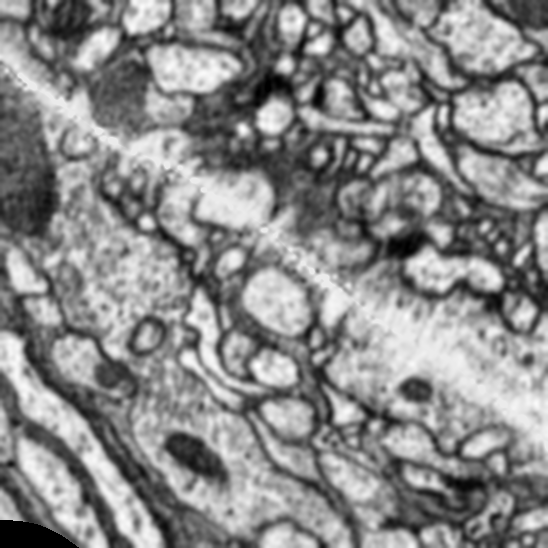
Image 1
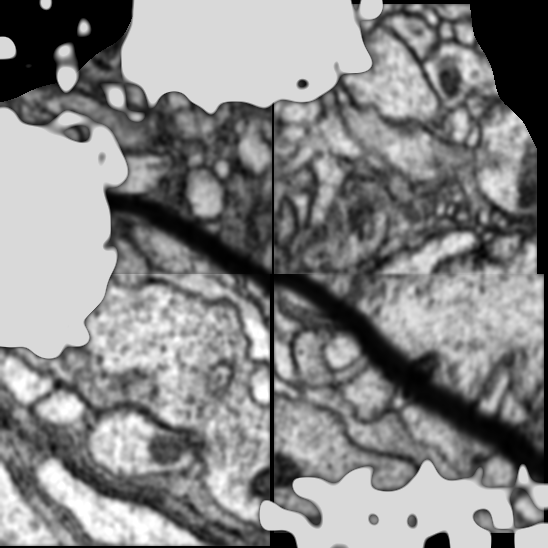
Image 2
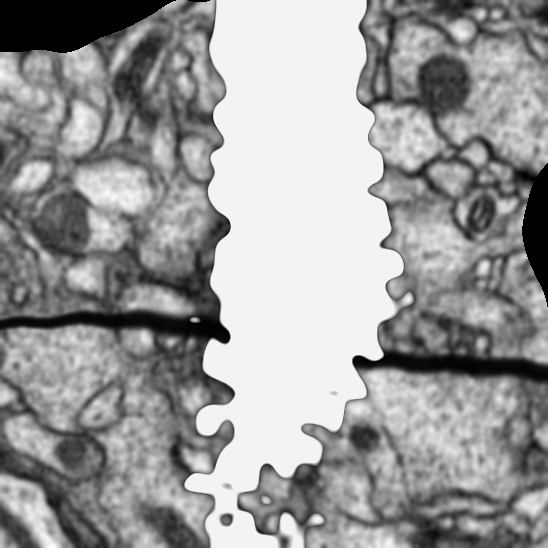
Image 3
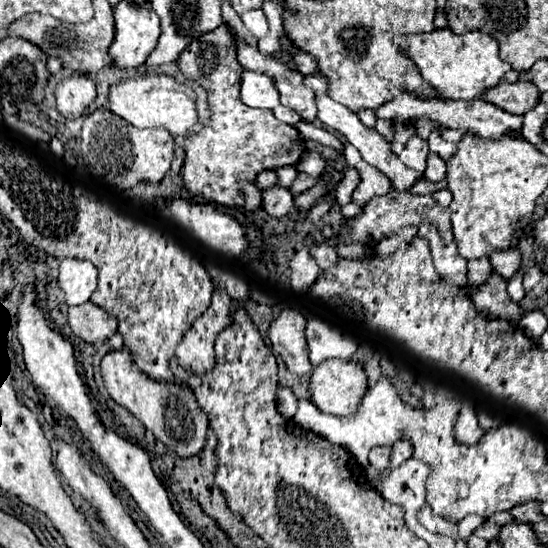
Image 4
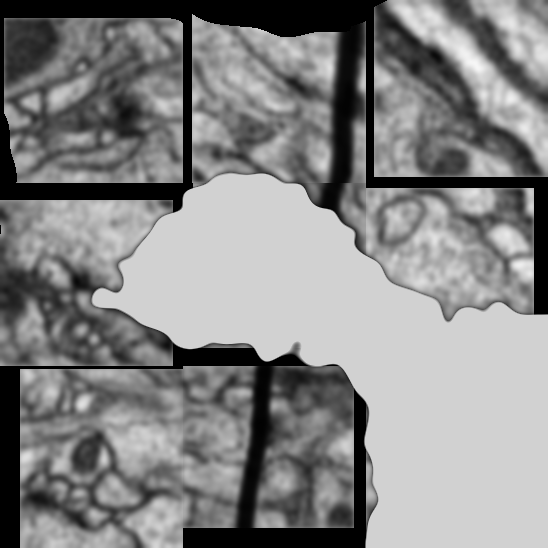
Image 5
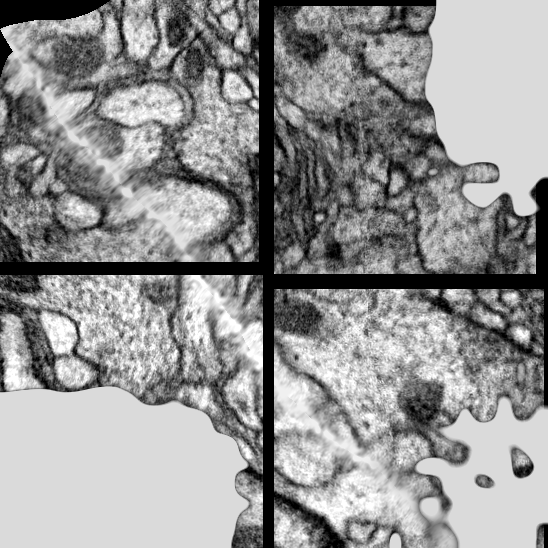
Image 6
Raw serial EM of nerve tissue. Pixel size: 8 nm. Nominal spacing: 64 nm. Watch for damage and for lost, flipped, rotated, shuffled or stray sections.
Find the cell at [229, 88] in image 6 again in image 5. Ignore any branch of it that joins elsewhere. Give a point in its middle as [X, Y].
[282, 478]

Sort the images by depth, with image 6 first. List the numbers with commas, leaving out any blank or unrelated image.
6, 4, 3, 5, 1, 2

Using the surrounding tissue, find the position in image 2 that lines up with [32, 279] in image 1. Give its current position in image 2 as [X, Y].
[36, 380]

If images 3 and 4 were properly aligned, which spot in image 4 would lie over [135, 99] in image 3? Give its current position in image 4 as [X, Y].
[194, 26]

